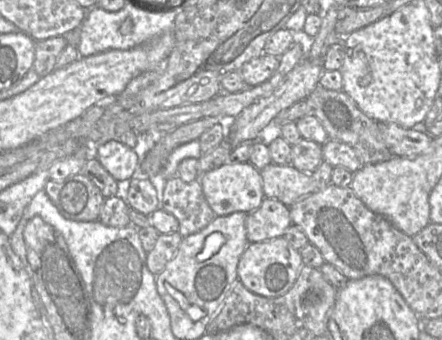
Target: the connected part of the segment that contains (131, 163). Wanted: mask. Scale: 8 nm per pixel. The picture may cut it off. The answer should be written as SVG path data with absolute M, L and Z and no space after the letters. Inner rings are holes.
M110 140L98 146L90 155L95 156L101 165L118 181L129 180L138 175L138 149Z

